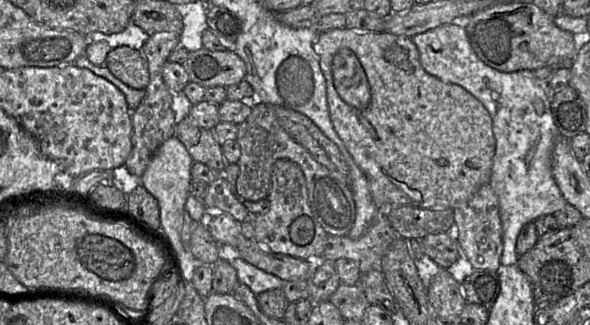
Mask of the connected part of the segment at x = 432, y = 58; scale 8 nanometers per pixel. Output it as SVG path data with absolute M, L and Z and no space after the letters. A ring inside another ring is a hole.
M449 23L411 37L420 55L423 69L444 83L456 84L471 93L489 112L493 121L496 150L489 185L499 201L503 228L503 252L501 265L517 264L516 241L523 226L543 215L554 214L567 201L563 197L552 173L552 152L558 137L557 127L551 112L551 95L554 91L539 80L533 71L500 72L484 64L472 49L466 29L462 24Z

